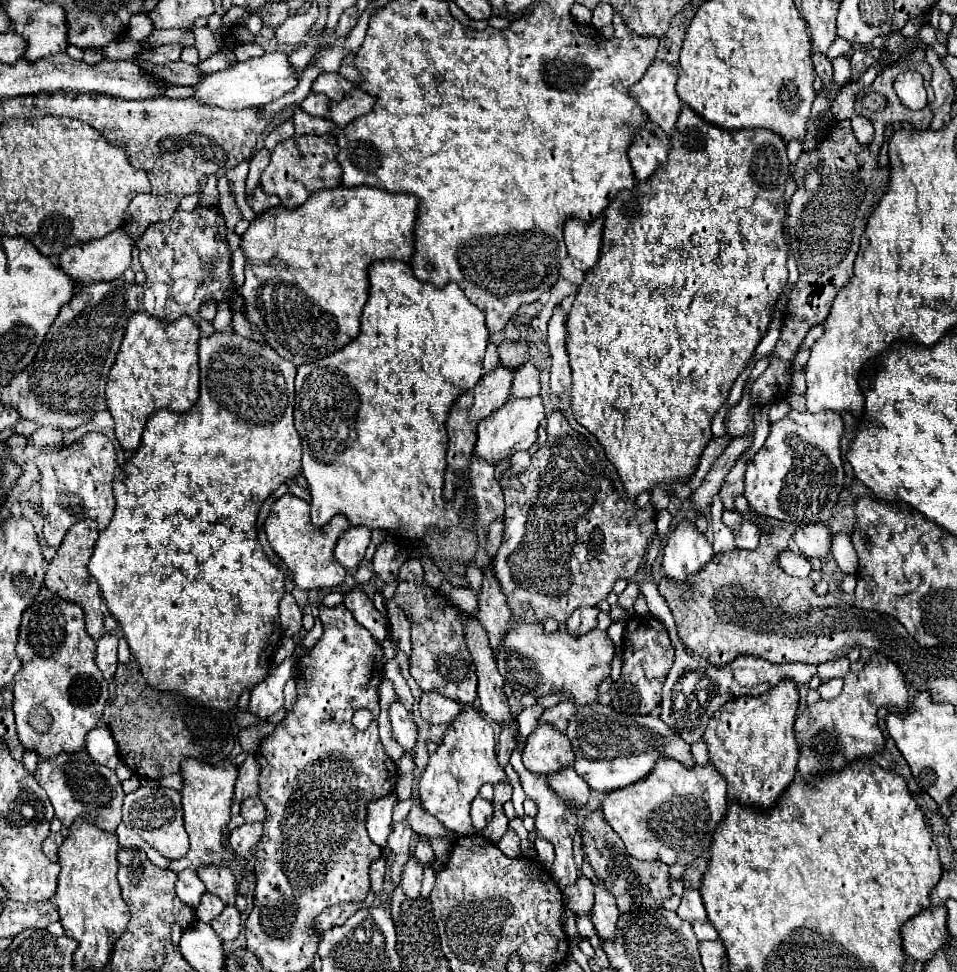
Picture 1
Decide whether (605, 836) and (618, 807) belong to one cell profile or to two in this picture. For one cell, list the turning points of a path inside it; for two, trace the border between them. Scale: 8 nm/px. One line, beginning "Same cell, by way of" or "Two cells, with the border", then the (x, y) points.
Two cells, with the border (600, 809), (603, 812), (604, 820), (623, 840), (627, 853), (640, 860), (661, 860), (670, 866)

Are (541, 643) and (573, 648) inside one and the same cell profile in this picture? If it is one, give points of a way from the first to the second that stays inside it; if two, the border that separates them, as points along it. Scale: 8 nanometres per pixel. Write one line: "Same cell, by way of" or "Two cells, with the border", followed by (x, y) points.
Same cell, by way of (558, 641)

